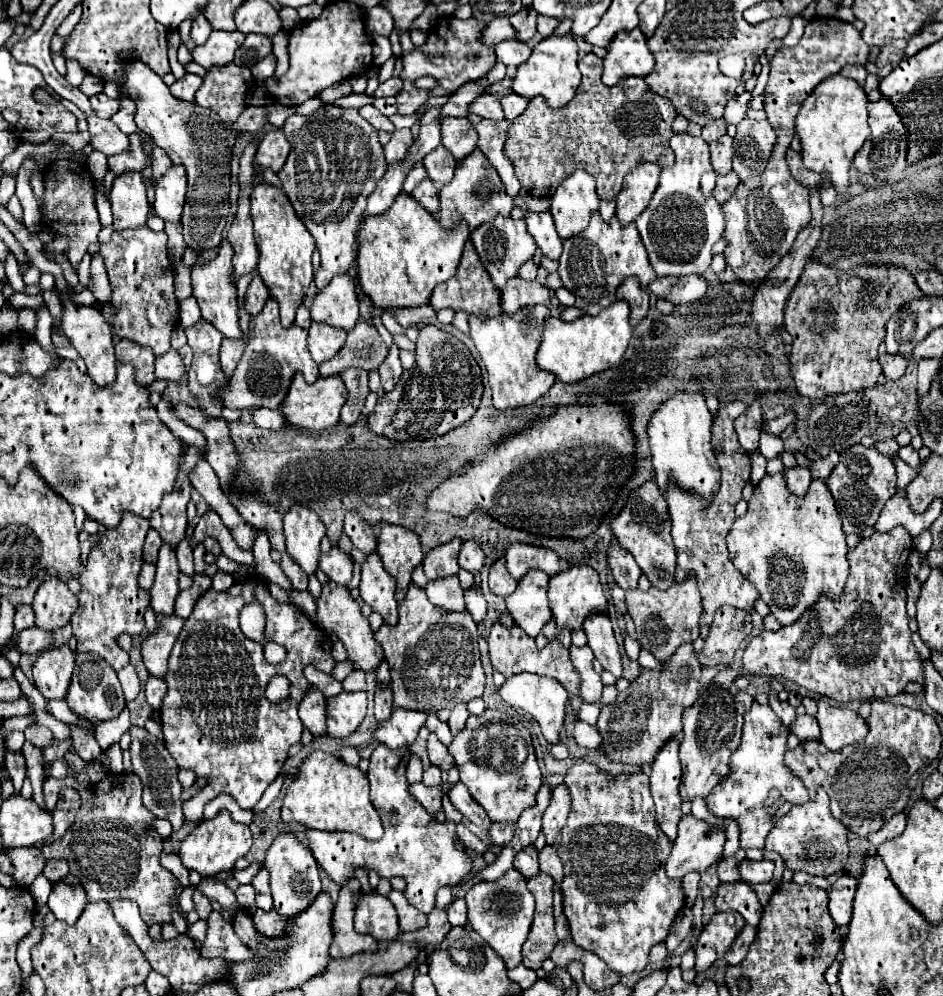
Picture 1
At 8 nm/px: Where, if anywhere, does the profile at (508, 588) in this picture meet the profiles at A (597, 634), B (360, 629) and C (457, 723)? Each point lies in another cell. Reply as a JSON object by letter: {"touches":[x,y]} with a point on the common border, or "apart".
{"A":"apart","B":"apart","C":"apart"}

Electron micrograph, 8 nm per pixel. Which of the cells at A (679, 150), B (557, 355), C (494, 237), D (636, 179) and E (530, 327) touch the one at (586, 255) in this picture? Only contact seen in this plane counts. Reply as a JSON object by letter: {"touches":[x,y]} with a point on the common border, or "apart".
{"A":{"touches":[645,249]},"B":{"touches":[601,311]},"C":"apart","D":{"touches":[621,224]},"E":"apart"}

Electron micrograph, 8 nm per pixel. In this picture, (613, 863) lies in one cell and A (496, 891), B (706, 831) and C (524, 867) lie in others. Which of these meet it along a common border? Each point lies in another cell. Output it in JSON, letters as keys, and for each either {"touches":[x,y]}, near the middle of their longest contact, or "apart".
{"A":"apart","B":{"touches":[665,863]},"C":"apart"}

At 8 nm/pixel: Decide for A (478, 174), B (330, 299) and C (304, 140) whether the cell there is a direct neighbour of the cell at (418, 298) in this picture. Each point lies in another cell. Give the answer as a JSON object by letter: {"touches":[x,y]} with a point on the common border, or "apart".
{"A":{"touches":[454,226]},"B":{"touches":[357,286]},"C":{"touches":[356,241]}}

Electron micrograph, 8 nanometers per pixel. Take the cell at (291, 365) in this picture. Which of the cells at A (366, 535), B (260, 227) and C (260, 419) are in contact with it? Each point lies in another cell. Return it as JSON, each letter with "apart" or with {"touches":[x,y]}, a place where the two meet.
{"A":"apart","B":{"touches":[279,315]},"C":{"touches":[266,408]}}

